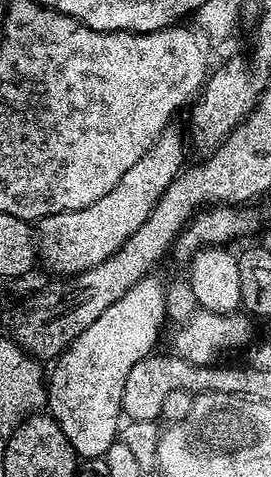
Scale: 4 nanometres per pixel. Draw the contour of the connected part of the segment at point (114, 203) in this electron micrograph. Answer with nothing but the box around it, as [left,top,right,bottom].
[38,125,189,277]

